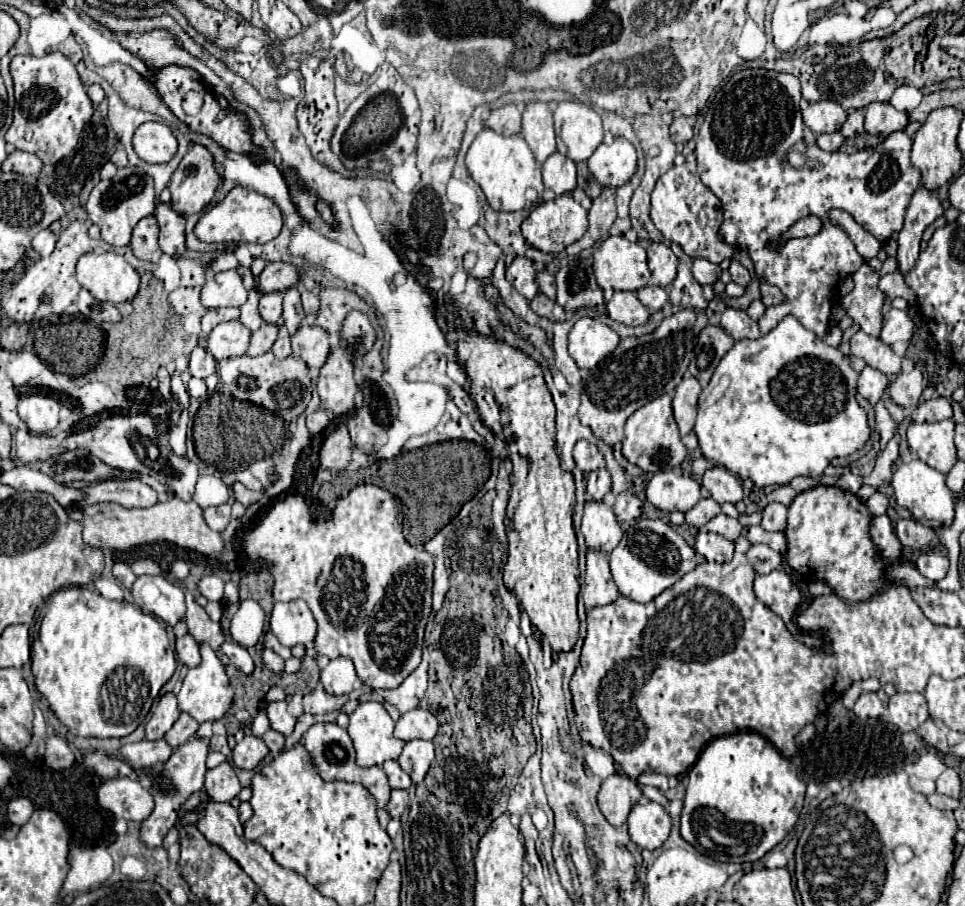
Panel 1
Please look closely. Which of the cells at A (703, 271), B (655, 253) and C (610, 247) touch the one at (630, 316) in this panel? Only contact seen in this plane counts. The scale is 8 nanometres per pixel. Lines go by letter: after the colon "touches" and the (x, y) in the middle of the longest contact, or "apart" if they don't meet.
A: apart
B: apart
C: touches (625, 290)

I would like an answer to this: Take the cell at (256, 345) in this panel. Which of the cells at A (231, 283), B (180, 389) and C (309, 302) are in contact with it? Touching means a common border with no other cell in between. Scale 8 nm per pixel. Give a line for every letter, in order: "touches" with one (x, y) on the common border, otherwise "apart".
A: apart
B: apart
C: apart

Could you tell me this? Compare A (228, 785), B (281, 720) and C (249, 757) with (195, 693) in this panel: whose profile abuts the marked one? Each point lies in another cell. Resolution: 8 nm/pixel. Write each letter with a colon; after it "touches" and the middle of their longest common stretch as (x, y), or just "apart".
A: apart
B: apart
C: apart

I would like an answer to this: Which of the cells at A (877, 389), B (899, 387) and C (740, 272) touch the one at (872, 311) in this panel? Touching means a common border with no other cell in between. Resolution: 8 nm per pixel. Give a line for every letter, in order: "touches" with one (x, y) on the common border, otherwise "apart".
A: apart
B: apart
C: apart

